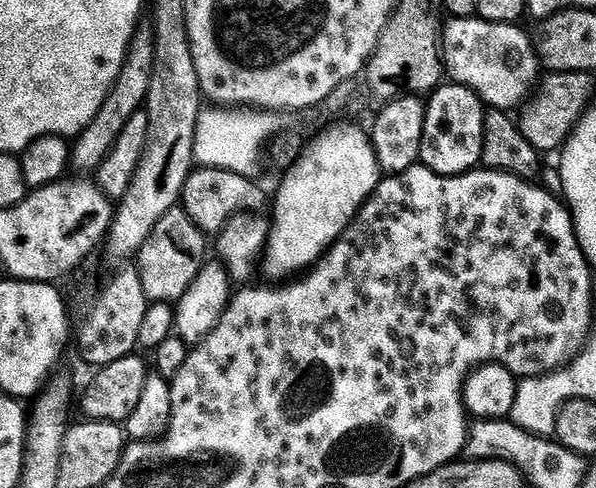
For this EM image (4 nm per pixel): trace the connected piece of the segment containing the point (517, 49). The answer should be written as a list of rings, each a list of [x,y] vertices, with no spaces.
[[[477,17],[447,18],[440,31],[445,78],[455,87],[467,87],[487,108],[513,112],[513,107],[531,98],[540,72],[535,44],[526,40],[520,28],[508,23],[487,23]]]

